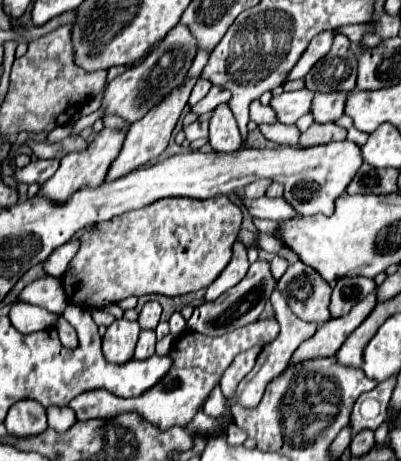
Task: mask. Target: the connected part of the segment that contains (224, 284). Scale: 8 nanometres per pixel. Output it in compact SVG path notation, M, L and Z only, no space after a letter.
M236 242L234 244L234 254L232 254L232 260L230 264L222 270L222 274L208 286L206 294L204 294L204 300L216 300L224 290L228 290L230 286L236 286L244 276L246 276L246 270L248 270L250 262L248 262L248 256L246 256L246 246L242 242Z

